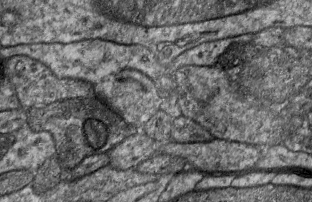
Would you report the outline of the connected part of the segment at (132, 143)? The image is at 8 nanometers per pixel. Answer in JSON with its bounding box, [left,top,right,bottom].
[108,131,157,169]

